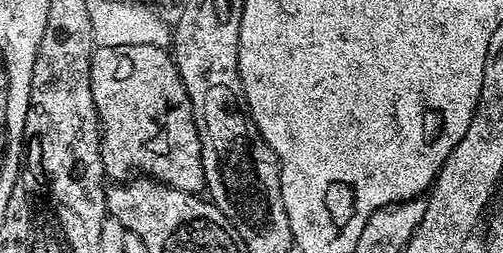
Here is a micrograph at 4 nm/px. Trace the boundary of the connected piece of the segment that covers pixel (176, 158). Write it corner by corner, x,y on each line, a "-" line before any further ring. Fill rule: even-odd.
109,45
108,47
96,46
91,53
91,64
89,65
89,85
93,93
95,108
99,114
99,148
103,158
103,173
108,180
126,181
136,173
143,177
150,177
157,183
163,183
166,187
181,189
192,193
199,193
204,190
203,162
201,161
201,141
199,140
199,126
195,124
195,111
187,96
185,85
179,76
179,70
175,60
167,47
157,45

